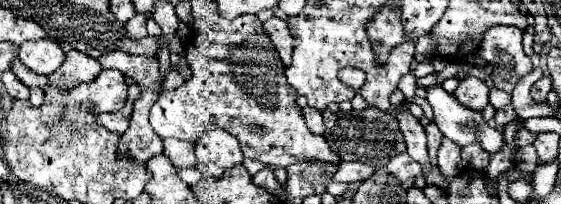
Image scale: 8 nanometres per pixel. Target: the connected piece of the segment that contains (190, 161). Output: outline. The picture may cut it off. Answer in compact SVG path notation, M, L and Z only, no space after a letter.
M166 139L164 141L164 155L172 161L176 167L196 167L196 155L194 145L180 139Z

